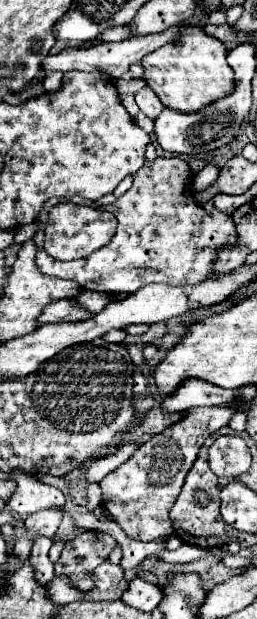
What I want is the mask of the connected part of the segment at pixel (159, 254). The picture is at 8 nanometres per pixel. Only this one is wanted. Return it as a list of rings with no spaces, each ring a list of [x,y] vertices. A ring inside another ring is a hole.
[[[157,157],[151,163],[145,163],[143,169],[139,169],[133,175],[133,187],[123,193],[113,205],[103,207],[105,211],[113,213],[119,221],[117,233],[109,245],[103,249],[91,253],[91,257],[63,263],[55,261],[51,255],[45,253],[43,249],[43,229],[39,227],[37,233],[33,235],[37,249],[37,267],[43,275],[59,277],[59,279],[71,279],[77,281],[81,289],[89,291],[99,291],[99,293],[135,293],[137,289],[149,285],[149,283],[165,283],[165,285],[195,285],[205,281],[213,273],[213,263],[217,259],[217,251],[227,247],[227,245],[237,245],[237,231],[233,217],[223,211],[205,211],[195,203],[193,197],[193,175],[189,165],[179,159],[179,157]]]

